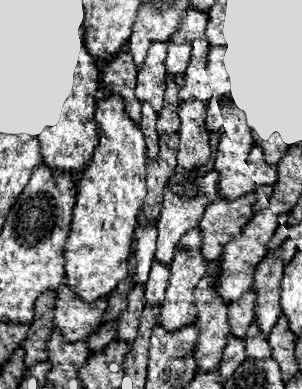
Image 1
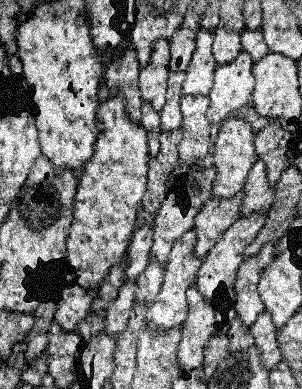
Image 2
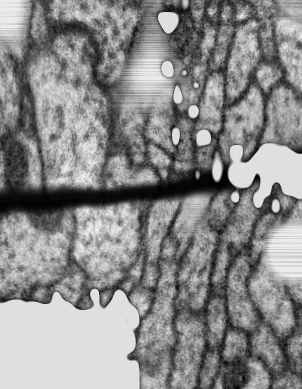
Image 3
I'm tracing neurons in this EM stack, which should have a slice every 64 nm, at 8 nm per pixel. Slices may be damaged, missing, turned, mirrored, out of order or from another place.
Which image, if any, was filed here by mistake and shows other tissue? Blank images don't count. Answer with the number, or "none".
none

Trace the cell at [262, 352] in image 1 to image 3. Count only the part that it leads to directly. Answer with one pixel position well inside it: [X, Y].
[236, 347]

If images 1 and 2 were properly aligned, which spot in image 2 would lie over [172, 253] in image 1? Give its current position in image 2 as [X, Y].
[170, 246]

